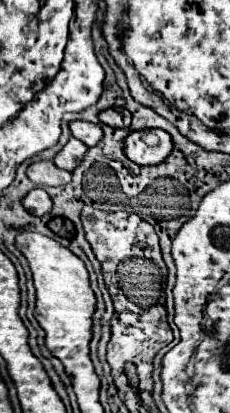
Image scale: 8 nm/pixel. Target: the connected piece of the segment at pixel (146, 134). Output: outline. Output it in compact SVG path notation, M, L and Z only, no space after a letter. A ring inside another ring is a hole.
M160 128L136 130L124 138L124 154L140 166L164 162L172 152L172 138Z

